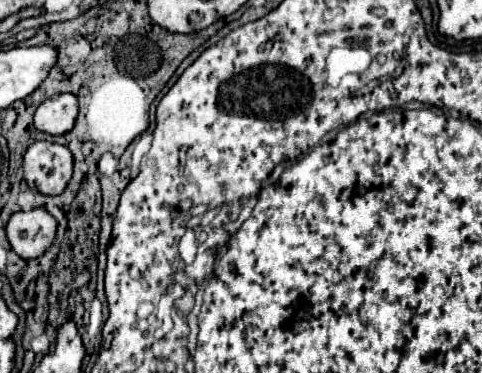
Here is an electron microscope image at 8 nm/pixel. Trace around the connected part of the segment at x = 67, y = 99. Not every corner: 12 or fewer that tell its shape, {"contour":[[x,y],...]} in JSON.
{"contour":[[60,94],[42,102],[34,126],[52,136],[74,128],[78,100]]}

